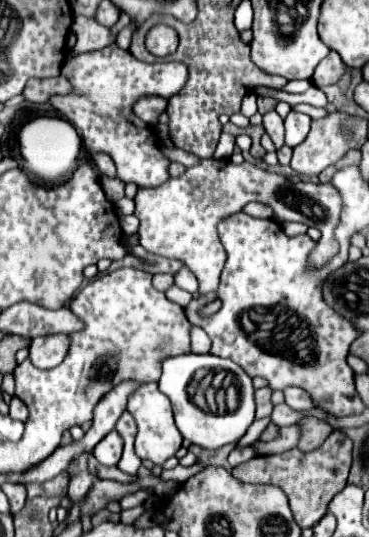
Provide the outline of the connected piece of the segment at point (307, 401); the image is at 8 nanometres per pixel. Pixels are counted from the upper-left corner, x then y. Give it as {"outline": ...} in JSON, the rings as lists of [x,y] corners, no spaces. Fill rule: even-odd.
{"outline":[[[287,388],[285,390],[285,402],[295,410],[309,410],[315,406],[313,398],[301,388]]]}

